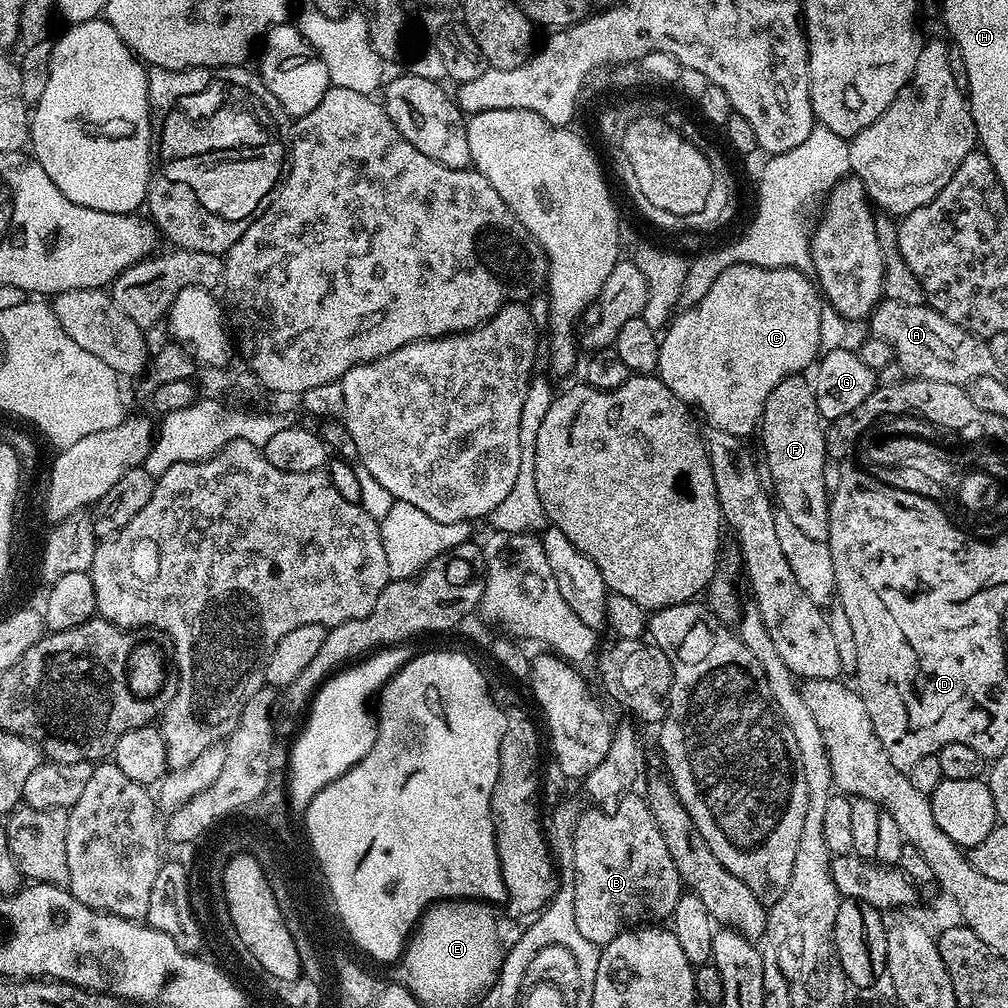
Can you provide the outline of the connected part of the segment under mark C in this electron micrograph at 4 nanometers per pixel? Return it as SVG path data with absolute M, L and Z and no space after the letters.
M735 264L724 270L697 304L681 311L663 329L656 367L660 381L701 417L704 415L711 427L741 438L748 438L751 432L753 435L760 427L770 390L786 377L803 373L803 368L811 369L821 355L822 296L817 285L804 276L807 275L799 268L763 268L753 264Z

